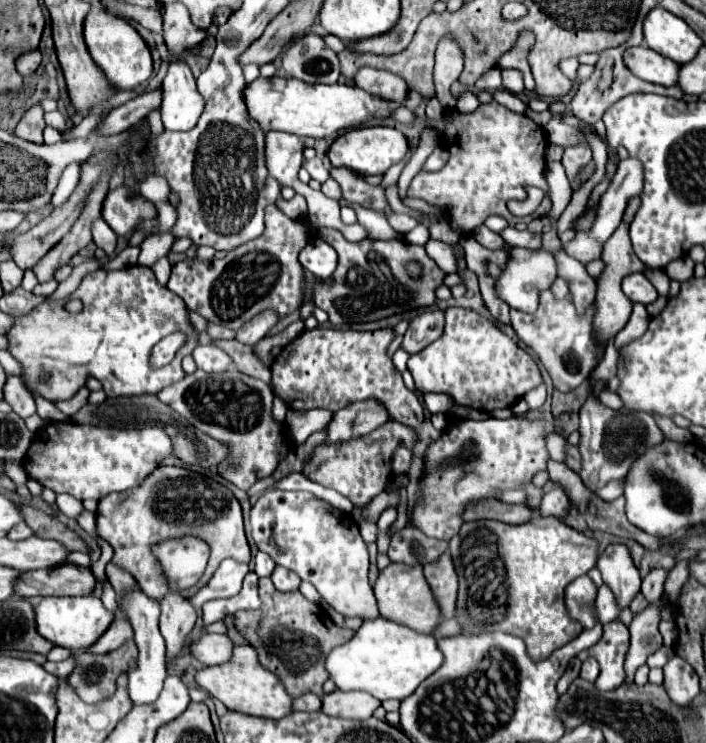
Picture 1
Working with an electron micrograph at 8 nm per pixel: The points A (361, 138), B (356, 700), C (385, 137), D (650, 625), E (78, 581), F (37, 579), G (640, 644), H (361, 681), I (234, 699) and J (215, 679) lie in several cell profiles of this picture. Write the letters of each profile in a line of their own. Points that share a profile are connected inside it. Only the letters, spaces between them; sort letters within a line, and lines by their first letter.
A C
B
D G
E F
H
I J

